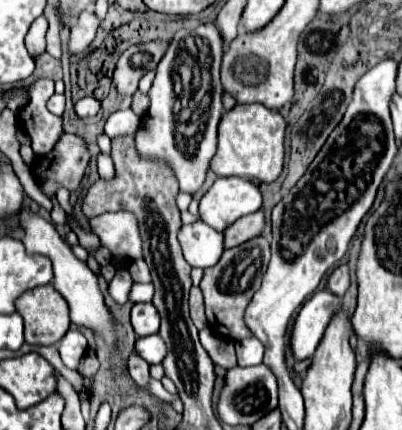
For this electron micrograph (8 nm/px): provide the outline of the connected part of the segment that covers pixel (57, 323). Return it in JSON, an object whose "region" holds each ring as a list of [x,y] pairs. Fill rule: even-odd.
{"region":[[[52,284],[32,288],[18,298],[18,314],[24,318],[24,338],[34,346],[52,346],[70,330],[68,304]]]}

